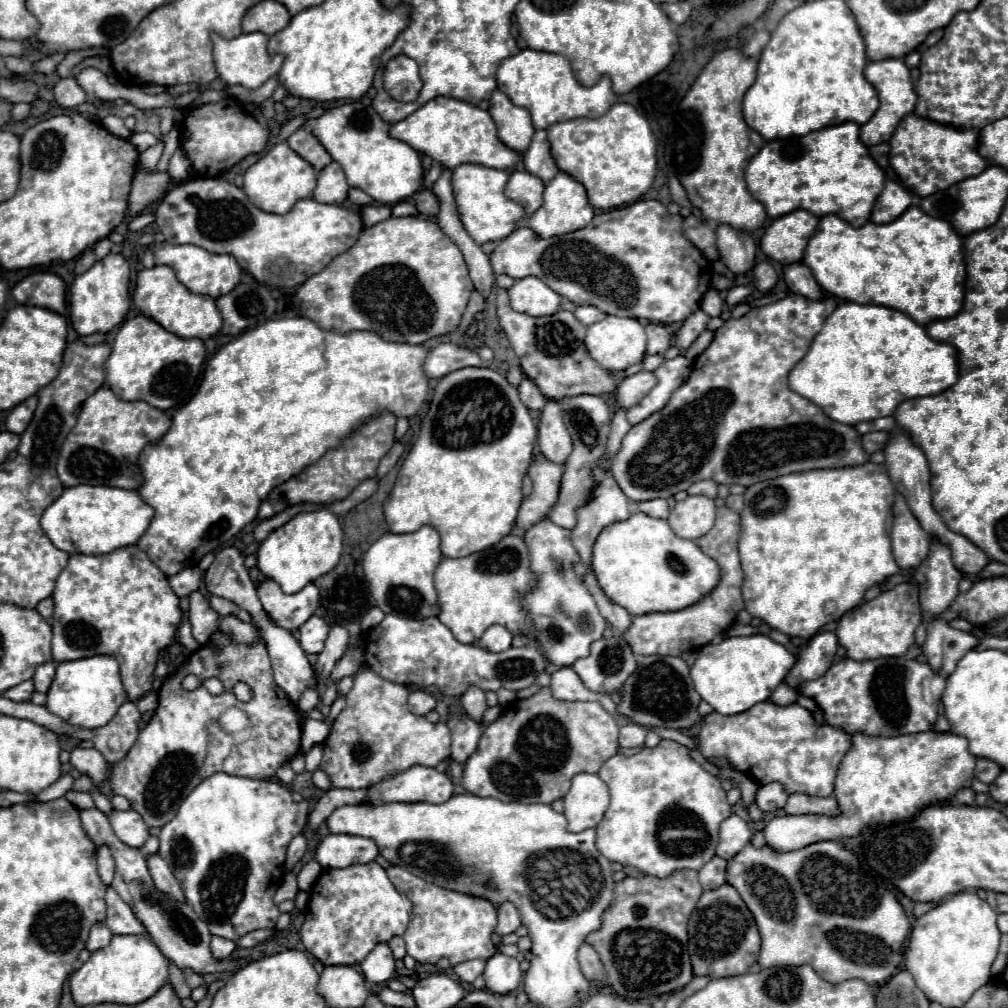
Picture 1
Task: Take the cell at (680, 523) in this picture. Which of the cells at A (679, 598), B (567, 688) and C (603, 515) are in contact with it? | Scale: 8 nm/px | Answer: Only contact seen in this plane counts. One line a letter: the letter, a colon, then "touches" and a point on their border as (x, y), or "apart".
A: touches (675, 533)
B: apart
C: apart

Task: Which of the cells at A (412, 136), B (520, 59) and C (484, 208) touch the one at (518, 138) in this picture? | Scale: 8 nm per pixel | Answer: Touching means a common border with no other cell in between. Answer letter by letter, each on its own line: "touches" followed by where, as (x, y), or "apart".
A: touches (499, 138)
B: touches (519, 105)
C: apart

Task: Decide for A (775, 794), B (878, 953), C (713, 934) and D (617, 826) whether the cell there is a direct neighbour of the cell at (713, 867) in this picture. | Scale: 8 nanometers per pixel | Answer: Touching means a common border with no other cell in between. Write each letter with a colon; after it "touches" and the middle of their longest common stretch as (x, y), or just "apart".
A: apart
B: touches (725, 871)
C: touches (714, 888)
D: touches (707, 862)

